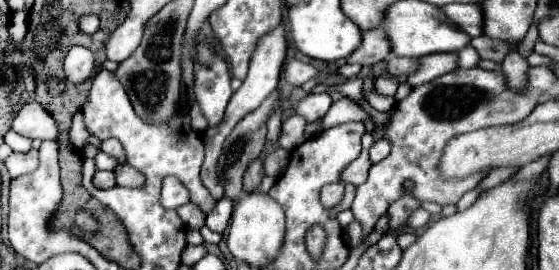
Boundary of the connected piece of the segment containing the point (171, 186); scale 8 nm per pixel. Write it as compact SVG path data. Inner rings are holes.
M167 176L163 178L163 188L161 188L161 206L167 210L177 210L179 206L189 202L189 192L187 188L175 178Z

